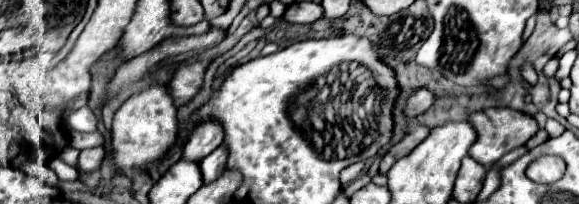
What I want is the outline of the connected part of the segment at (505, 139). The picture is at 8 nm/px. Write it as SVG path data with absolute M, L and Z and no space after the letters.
M486 108L486 110L480 110L480 112L472 112L468 116L468 122L472 124L472 128L476 130L478 134L478 142L474 142L474 146L470 146L470 156L490 168L494 162L498 162L506 152L518 148L518 146L524 146L538 130L538 124L534 118L526 116L524 112L518 112L518 110L512 110L512 108Z

